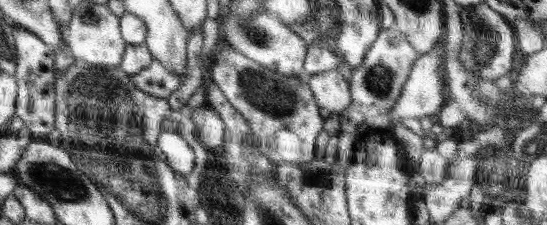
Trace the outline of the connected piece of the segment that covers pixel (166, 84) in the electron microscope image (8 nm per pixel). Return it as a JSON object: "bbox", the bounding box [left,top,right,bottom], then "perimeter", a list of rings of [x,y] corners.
{"bbox":[129,59,182,98],"perimeter":[[[153,59],[148,66],[129,75],[132,83],[144,93],[157,98],[168,98],[169,95],[176,91],[182,85],[181,77],[169,72],[159,61]]]}

